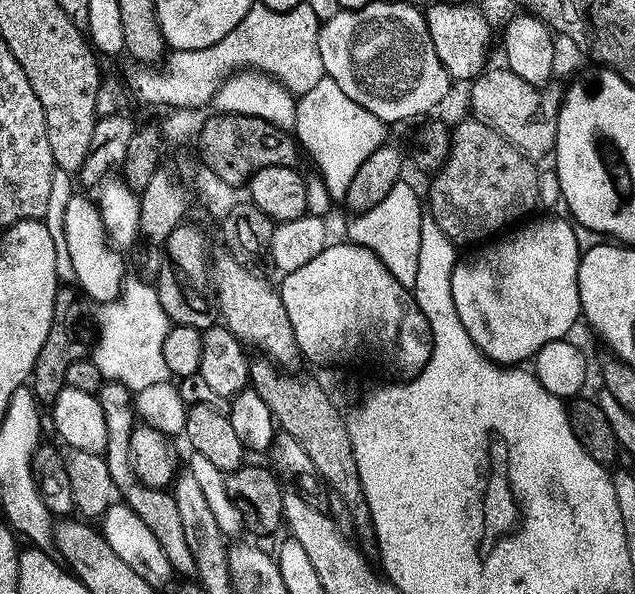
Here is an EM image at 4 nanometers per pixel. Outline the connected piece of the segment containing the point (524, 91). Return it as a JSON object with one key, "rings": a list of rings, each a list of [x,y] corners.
{"rings":[[[506,67],[500,69],[488,68],[479,74],[474,81],[470,82],[471,105],[475,108],[474,116],[483,121],[486,125],[491,125],[497,129],[500,135],[510,141],[520,153],[526,153],[532,159],[540,159],[552,152],[555,148],[555,136],[557,135],[557,119],[559,118],[559,103],[561,100],[560,90],[551,89],[552,87],[536,87],[525,83],[513,71]]]}

